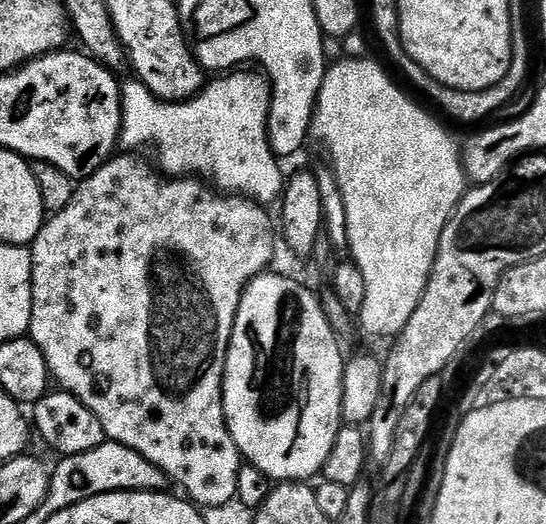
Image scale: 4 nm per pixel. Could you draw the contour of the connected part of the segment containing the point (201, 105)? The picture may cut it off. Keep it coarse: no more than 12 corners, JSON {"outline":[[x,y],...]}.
{"outline":[[265,73],[197,97],[122,91],[121,145],[170,176],[214,174],[259,204],[283,197]]}

